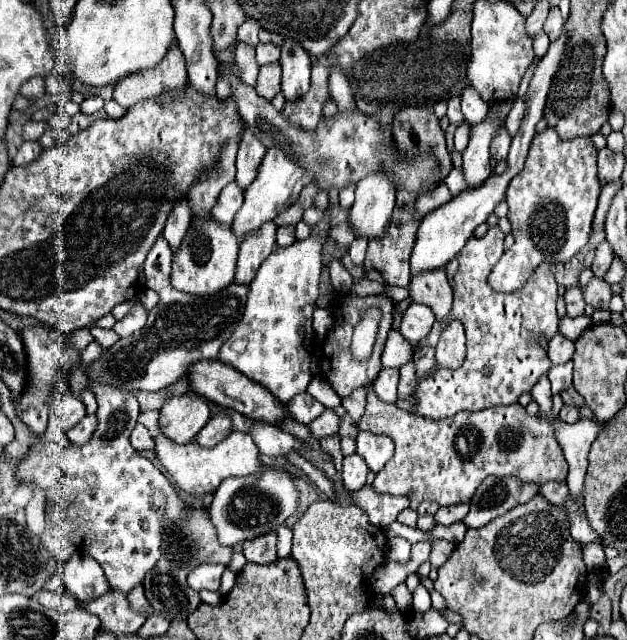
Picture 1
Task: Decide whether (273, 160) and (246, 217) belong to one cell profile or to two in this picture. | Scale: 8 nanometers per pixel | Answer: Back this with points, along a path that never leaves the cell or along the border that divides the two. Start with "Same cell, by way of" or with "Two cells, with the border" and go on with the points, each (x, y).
Same cell, by way of (267, 190)

